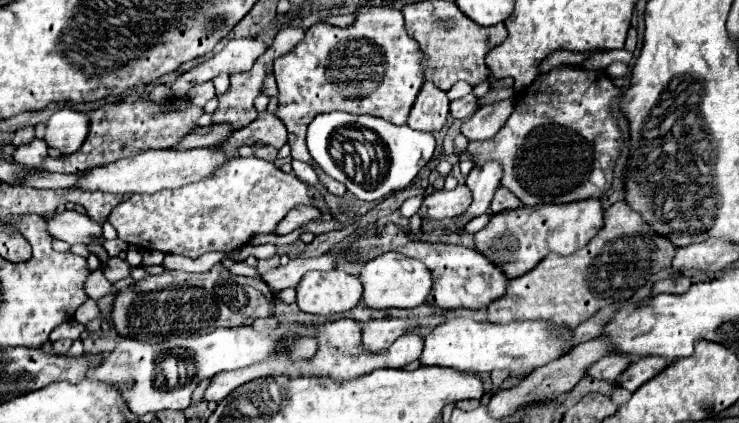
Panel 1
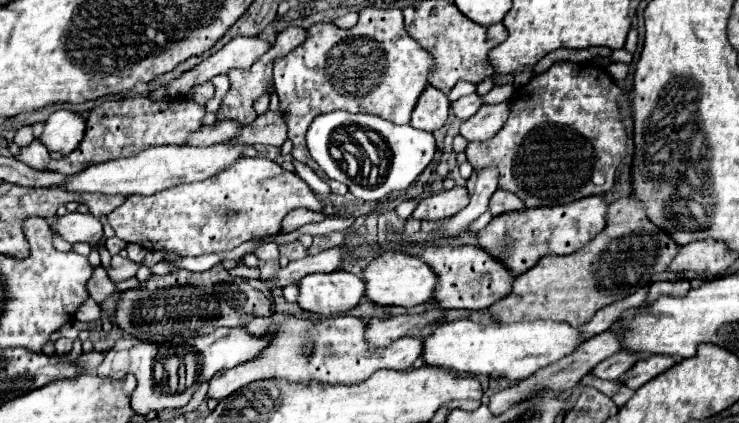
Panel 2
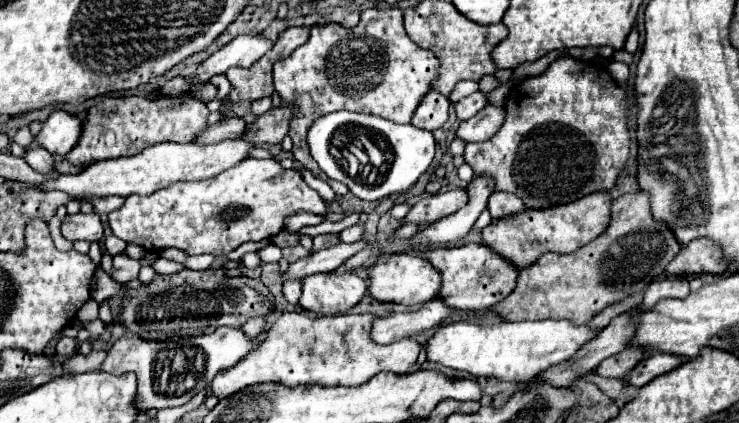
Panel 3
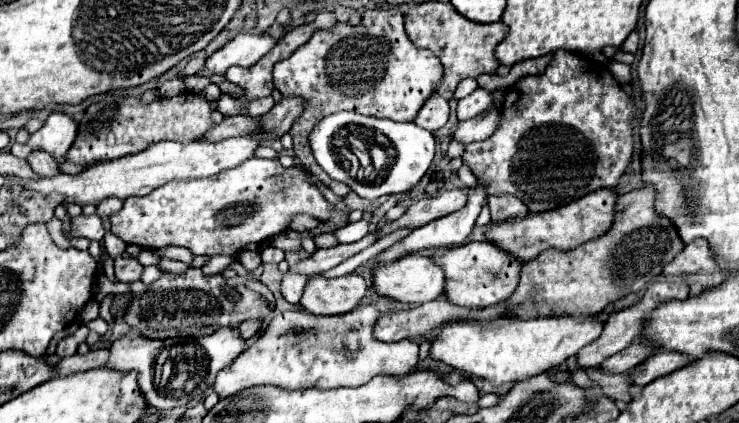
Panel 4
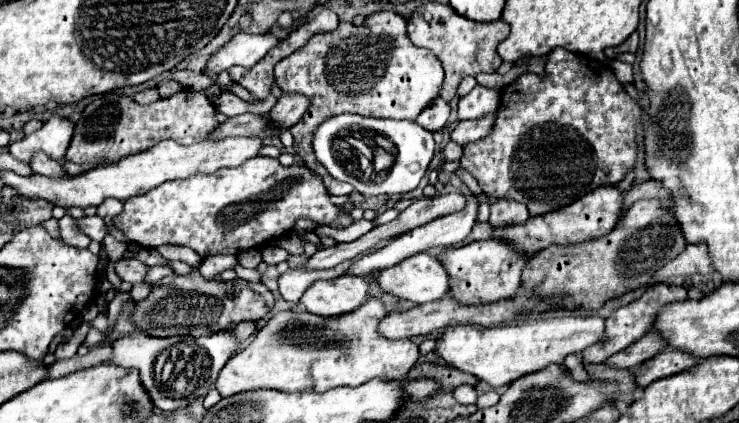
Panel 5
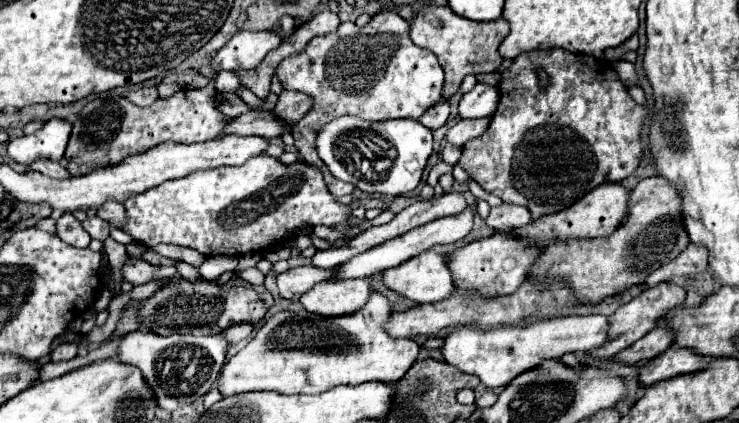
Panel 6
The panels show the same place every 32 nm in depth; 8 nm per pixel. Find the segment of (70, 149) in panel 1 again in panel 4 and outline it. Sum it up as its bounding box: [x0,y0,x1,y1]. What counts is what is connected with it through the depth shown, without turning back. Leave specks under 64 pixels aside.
[10,112,78,158]

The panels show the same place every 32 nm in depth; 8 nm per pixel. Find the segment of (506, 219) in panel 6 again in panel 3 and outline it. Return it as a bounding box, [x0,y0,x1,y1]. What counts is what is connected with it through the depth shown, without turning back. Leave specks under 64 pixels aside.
[488,192,526,220]

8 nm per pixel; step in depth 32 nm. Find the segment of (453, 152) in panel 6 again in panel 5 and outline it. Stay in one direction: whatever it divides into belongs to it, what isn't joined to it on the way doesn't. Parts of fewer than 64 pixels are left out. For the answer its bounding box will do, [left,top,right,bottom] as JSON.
[443,141,463,162]

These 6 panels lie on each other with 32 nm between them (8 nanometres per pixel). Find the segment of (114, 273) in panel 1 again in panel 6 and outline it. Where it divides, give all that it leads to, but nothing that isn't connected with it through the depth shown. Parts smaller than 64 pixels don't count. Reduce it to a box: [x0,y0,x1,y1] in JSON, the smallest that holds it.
[122,258,158,286]

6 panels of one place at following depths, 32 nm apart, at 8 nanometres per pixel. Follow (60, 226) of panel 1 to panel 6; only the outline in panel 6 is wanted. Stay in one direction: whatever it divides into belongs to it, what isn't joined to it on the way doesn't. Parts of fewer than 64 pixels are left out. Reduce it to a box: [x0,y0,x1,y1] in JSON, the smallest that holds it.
[82,216,110,240]

